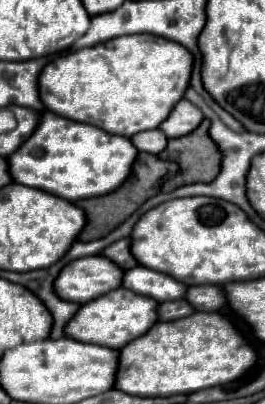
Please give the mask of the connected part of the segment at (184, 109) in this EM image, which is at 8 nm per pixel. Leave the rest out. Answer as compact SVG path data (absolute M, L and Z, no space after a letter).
M179 100L171 110L171 114L165 118L165 122L159 124L159 130L167 138L179 138L193 132L201 120L203 114L189 100Z

